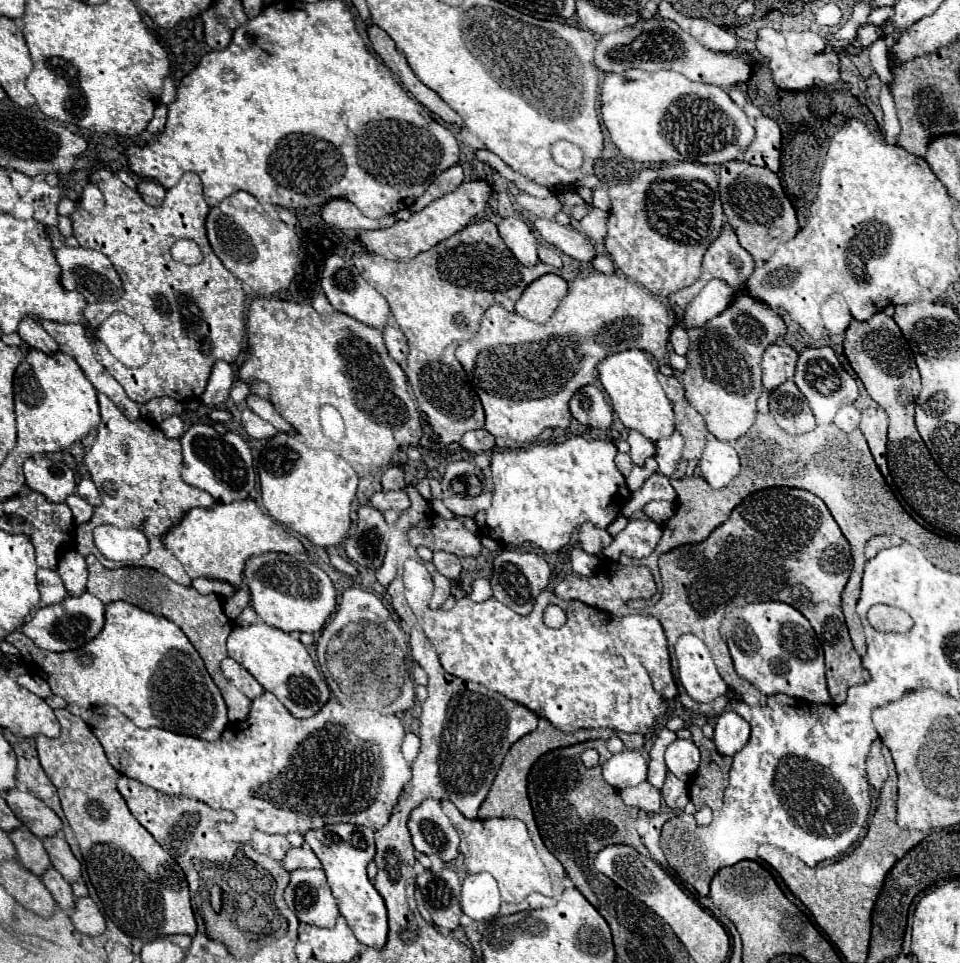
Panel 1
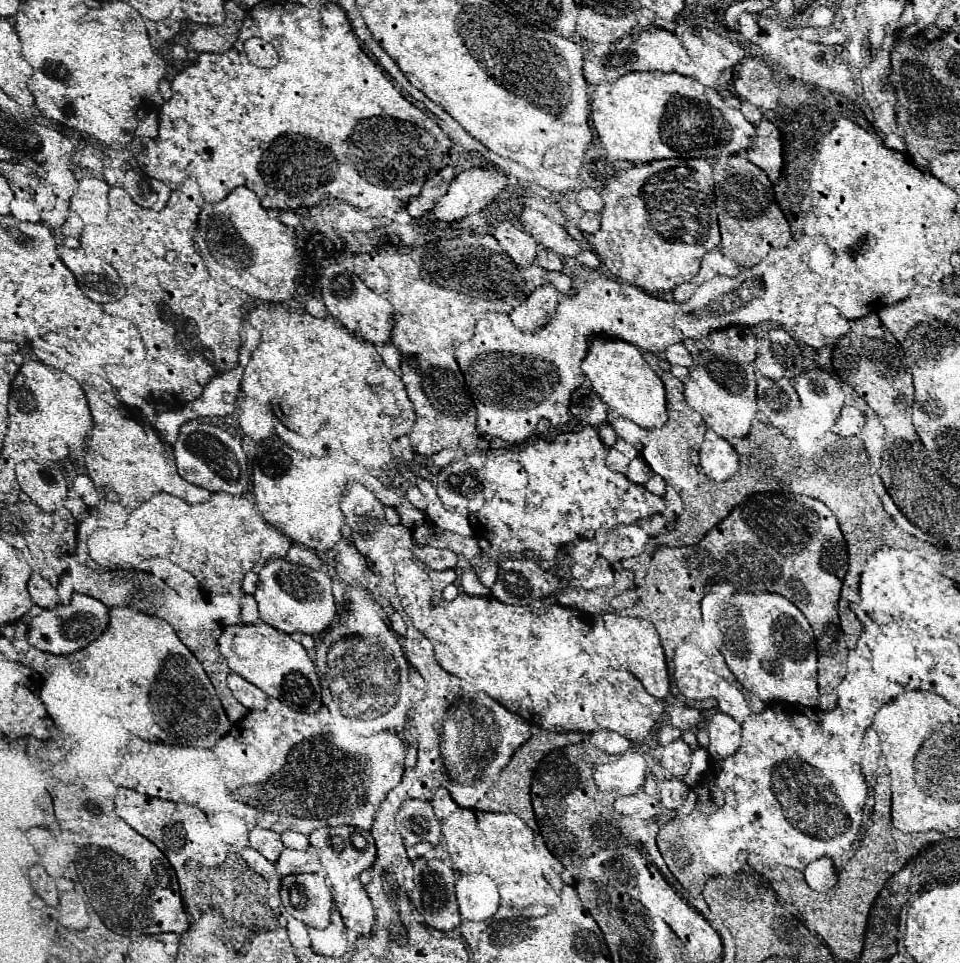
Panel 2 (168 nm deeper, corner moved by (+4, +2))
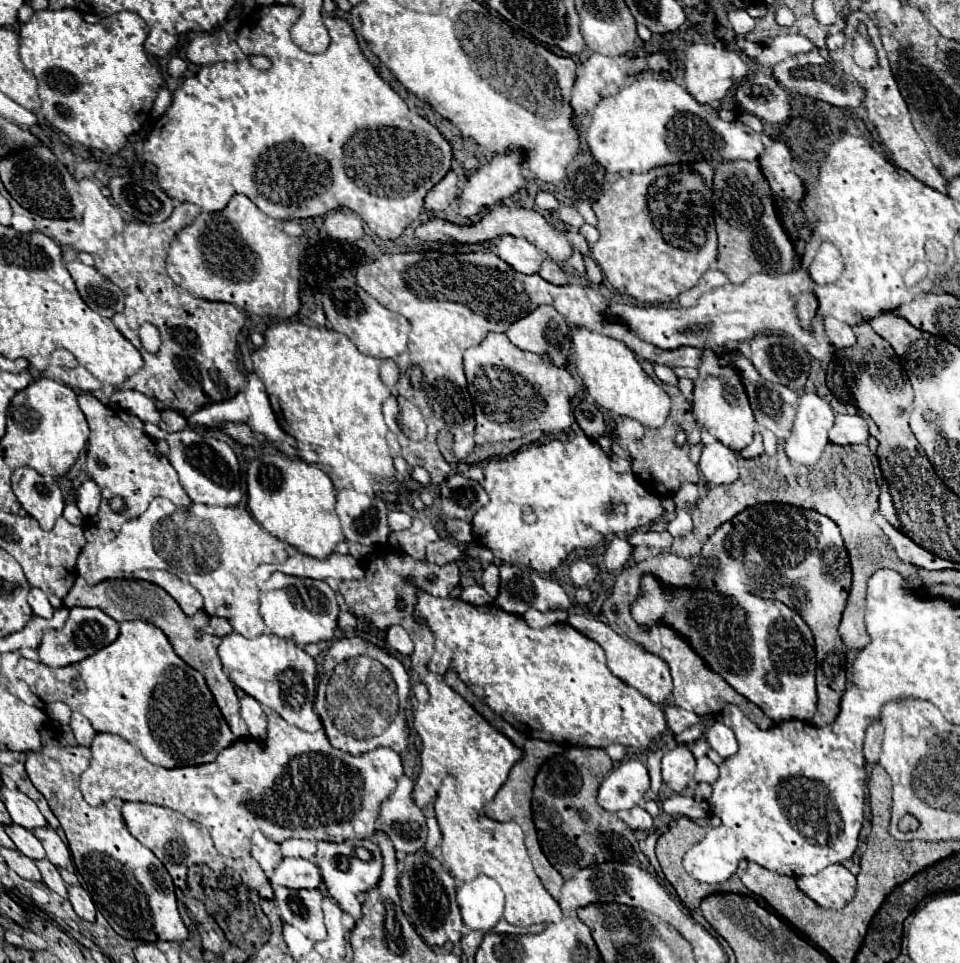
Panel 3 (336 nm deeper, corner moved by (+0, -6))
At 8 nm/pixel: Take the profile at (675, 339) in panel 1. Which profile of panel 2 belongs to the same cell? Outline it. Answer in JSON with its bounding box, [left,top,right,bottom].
[664,342,692,366]

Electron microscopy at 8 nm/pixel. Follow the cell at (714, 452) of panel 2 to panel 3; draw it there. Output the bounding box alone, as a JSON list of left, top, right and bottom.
[698,442,738,484]

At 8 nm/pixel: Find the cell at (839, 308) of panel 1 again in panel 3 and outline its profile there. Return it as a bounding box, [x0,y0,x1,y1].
[824,318,856,348]

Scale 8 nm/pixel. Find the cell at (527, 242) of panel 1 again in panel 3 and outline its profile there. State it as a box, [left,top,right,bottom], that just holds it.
[496,236,546,274]

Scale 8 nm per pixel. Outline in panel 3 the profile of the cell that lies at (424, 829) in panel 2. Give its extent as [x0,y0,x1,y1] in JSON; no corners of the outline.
[376,776,426,854]

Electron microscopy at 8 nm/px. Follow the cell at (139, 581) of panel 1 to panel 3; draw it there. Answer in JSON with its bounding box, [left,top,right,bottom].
[64,576,248,738]

